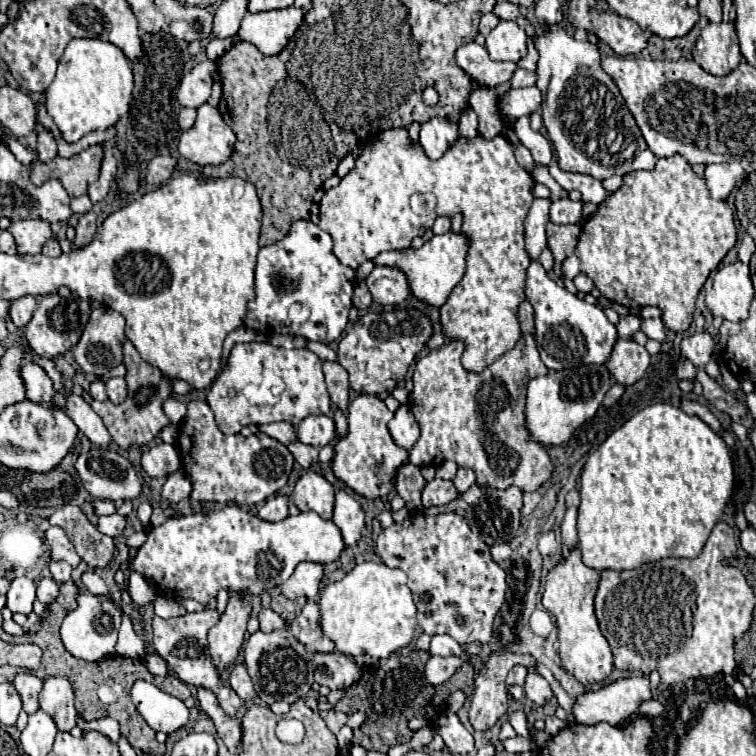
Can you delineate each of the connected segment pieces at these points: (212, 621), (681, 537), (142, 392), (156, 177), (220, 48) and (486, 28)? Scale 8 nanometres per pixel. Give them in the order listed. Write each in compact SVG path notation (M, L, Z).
M204 609L200 613L186 613L186 615L174 617L174 619L154 617L154 621L152 621L152 635L154 635L152 647L160 657L166 659L168 667L176 673L176 677L180 681L194 685L196 689L204 687L204 689L212 691L218 697L218 703L224 709L224 713L234 717L242 709L244 701L224 683L220 671L216 671L216 667L212 667L212 659L208 659L206 635L208 635L208 629L218 623L218 619L220 619L218 609Z
M654 403L644 407L642 411L638 411L634 417L630 417L620 429L616 429L602 445L598 451L594 451L584 469L582 469L582 477L579 480L580 504L578 507L578 546L582 549L582 561L592 567L592 569L616 569L616 571L624 571L624 569L636 569L646 561L658 561L664 557L670 557L674 553L674 547L678 543L682 543L682 555L684 557L696 557L702 549L702 545L706 543L712 527L718 523L718 519L724 513L726 503L730 501L733 495L735 477L733 460L724 443L724 439L714 433L700 417L696 415L686 415L680 407L674 407L670 403Z
M128 339L124 341L124 365L128 369L128 373L126 373L128 397L124 403L118 403L118 405L114 405L110 401L98 403L78 385L74 385L72 391L82 395L92 405L92 409L100 415L100 419L104 421L112 439L116 441L116 445L122 449L128 449L130 445L148 445L162 431L162 427L170 425L170 419L166 417L162 405L166 399L172 397L172 381L158 367L152 367L150 363L146 363Z
M158 155L148 165L146 181L152 183L152 185L166 183L172 177L174 167L176 167L176 157L172 157L172 155Z
M232 37L232 39L212 39L208 45L206 45L206 55L208 55L208 59L212 59L212 61L216 61L218 57L222 57L230 47L232 47L232 43L236 43L238 41L238 37Z
M494 13L482 15L482 19L480 19L480 33L482 33L482 35L488 35L498 23L500 23L500 17L496 17Z

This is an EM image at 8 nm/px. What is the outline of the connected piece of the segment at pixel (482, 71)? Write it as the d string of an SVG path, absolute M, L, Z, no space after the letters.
M466 43L456 49L456 63L462 67L474 81L486 87L496 87L504 81L510 81L518 69L512 61L494 61L490 59L486 47L478 43Z

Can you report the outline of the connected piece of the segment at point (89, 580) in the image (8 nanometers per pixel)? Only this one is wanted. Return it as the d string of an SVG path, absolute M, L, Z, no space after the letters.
M82 577L84 587L94 595L108 595L108 589L100 577Z

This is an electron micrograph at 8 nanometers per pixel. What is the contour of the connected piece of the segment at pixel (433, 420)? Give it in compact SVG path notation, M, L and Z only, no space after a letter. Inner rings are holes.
M524 333L514 349L506 351L482 373L466 371L460 363L462 353L464 343L450 341L416 363L408 407L420 425L420 439L410 451L410 463L418 467L438 467L450 459L462 467L470 467L480 485L496 489L516 485L524 493L536 491L550 479L552 463L546 449L536 443L524 427L526 383L532 377L548 373L538 355L534 337Z

